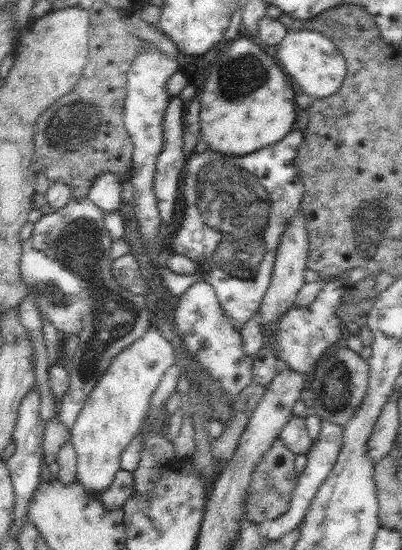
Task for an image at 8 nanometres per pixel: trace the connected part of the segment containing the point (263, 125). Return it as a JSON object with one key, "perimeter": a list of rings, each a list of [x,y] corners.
{"perimeter":[[[243,34],[224,47],[204,77],[200,134],[212,151],[243,156],[276,144],[293,130],[298,110],[295,96],[299,92],[277,59],[249,36]]]}

